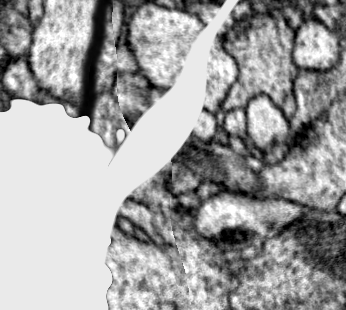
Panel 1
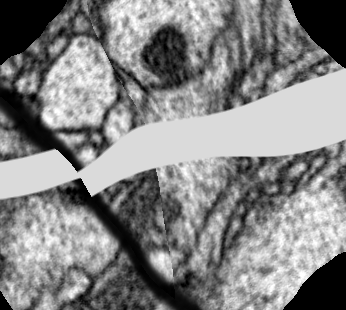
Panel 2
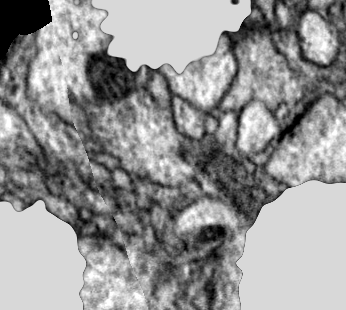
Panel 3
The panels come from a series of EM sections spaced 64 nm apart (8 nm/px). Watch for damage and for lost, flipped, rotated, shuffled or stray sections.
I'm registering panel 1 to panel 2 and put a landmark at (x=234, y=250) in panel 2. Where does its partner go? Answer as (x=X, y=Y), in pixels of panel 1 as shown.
(x=145, y=250)

